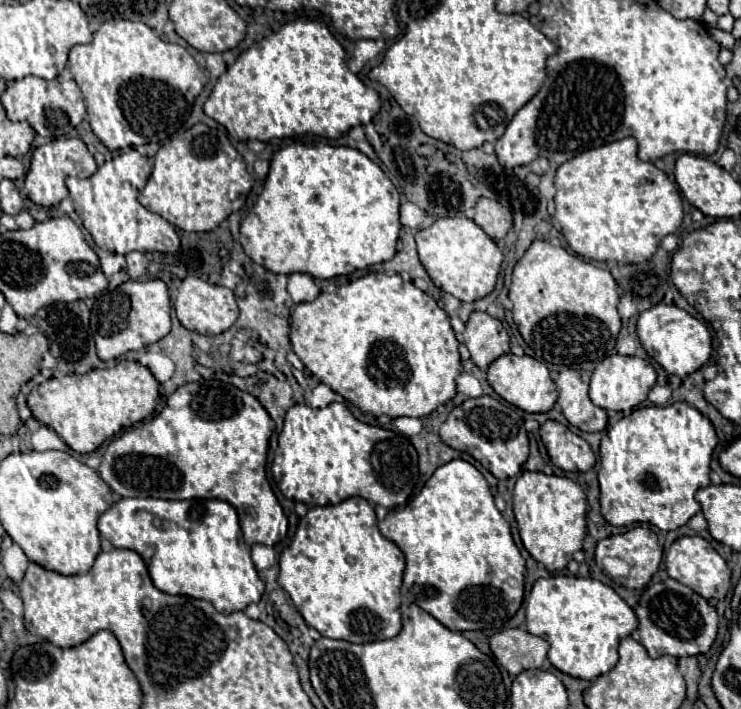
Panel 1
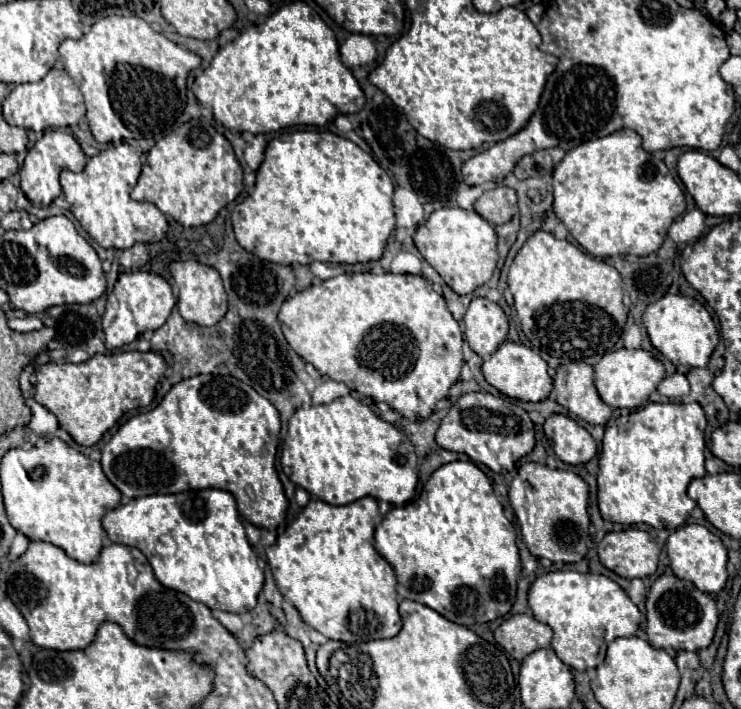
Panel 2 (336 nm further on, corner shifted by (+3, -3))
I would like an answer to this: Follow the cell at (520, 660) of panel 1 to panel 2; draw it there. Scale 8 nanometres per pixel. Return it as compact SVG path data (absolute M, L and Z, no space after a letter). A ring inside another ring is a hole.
M530 612L514 614L494 630L494 640L512 658L524 660L528 654L550 646L552 628L536 622Z

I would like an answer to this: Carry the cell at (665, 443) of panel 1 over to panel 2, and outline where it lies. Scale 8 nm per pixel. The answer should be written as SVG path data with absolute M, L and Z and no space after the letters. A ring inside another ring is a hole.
M650 402L606 428L598 472L598 508L602 518L618 524L648 524L658 530L682 526L696 506L688 498L686 488L694 478L706 476L704 428L706 416L698 402Z

